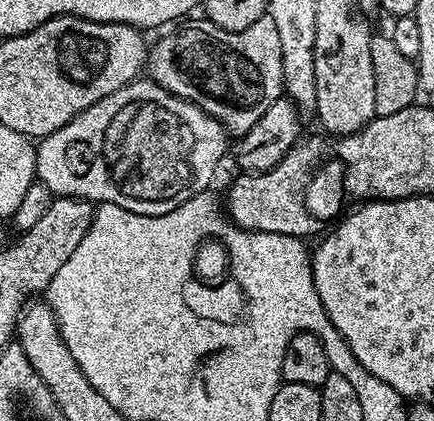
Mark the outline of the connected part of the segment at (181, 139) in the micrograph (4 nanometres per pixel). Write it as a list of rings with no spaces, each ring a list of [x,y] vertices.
[[[138,79],[132,81],[130,85],[125,85],[119,91],[99,99],[87,111],[75,115],[59,131],[51,135],[40,138],[37,150],[37,175],[36,180],[49,188],[49,192],[54,197],[82,197],[84,201],[94,203],[121,203],[127,211],[135,211],[144,217],[154,217],[175,211],[187,199],[191,199],[197,193],[204,193],[210,188],[213,176],[217,173],[217,168],[221,165],[221,160],[225,157],[225,140],[227,134],[225,128],[219,124],[211,115],[207,115],[198,105],[192,105],[190,101],[185,101],[182,97],[176,97],[167,92],[163,87],[159,87],[155,82],[148,79]]]

